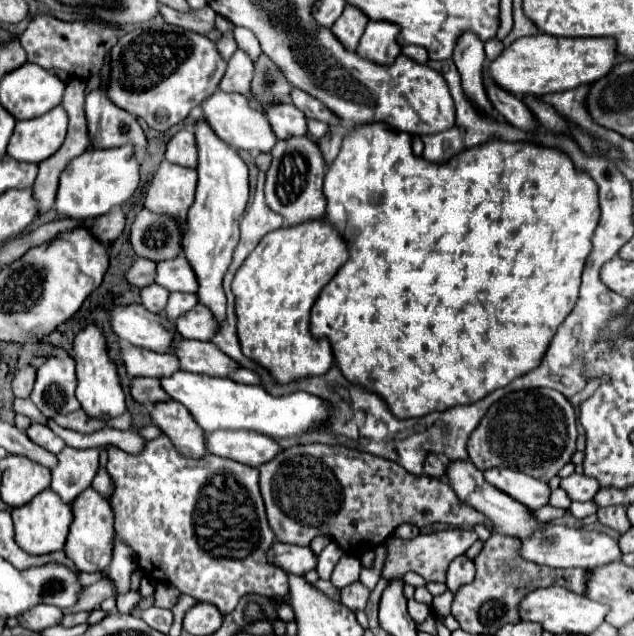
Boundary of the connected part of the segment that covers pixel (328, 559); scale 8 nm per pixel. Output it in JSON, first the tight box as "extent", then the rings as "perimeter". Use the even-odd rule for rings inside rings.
{"extent":[317,542,343,580],"perimeter":[[[331,542],[331,544],[321,552],[321,556],[319,556],[319,560],[317,560],[317,572],[319,572],[319,578],[321,578],[321,580],[329,580],[329,578],[331,578],[331,572],[333,572],[333,568],[335,568],[335,564],[339,562],[341,556],[343,556],[343,552],[341,552],[341,548],[339,548],[335,542]]]}

